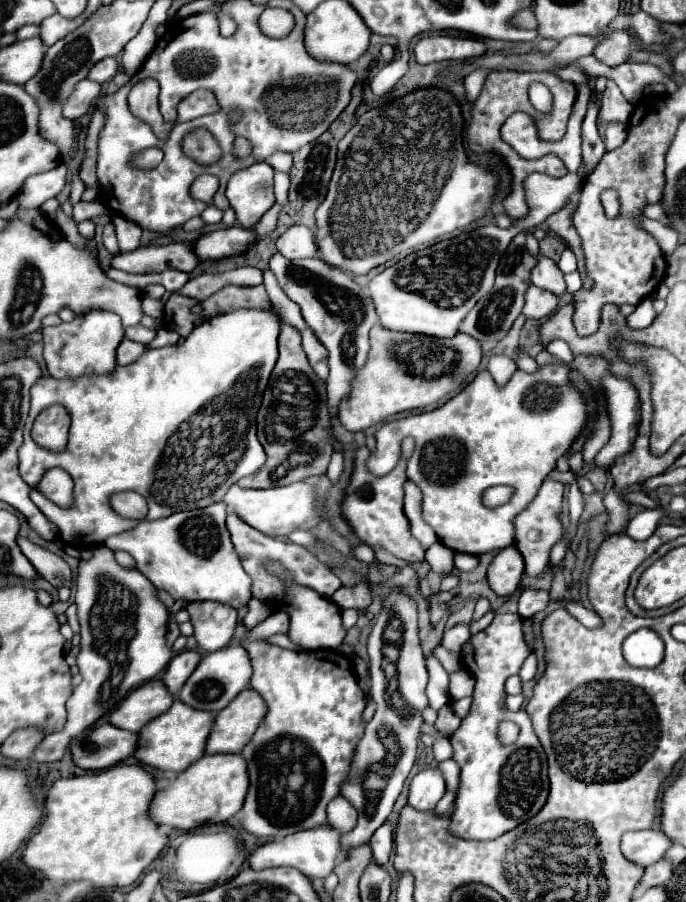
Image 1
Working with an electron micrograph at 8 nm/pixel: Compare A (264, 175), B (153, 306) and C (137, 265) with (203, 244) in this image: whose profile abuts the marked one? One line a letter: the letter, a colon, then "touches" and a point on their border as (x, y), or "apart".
A: touches (243, 227)
B: apart
C: touches (194, 254)

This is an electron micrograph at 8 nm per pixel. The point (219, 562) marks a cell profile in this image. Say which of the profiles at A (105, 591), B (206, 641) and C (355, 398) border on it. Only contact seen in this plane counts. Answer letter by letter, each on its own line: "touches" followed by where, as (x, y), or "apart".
A: touches (147, 577)
B: touches (215, 601)
C: apart

